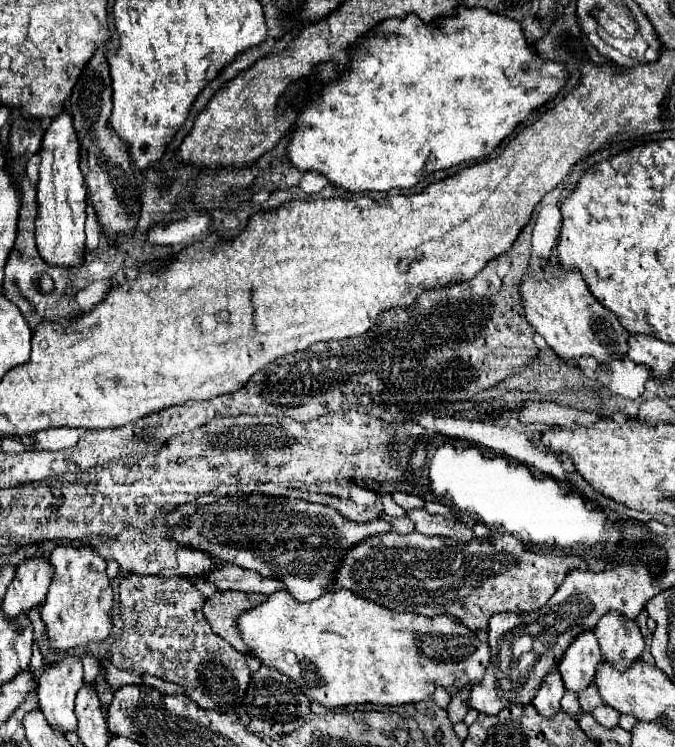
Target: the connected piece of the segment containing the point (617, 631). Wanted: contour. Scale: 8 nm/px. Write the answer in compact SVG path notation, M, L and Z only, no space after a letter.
M606 614L594 628L602 658L606 664L624 672L640 660L644 650L644 638L632 620L624 620L620 614Z

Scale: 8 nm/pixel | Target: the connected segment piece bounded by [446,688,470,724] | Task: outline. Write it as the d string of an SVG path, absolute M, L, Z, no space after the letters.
M470 688L460 690L456 696L452 696L452 700L450 700L448 708L446 708L450 724L456 724L456 722L460 722L466 716L466 712L468 712L466 710L466 694L470 694Z

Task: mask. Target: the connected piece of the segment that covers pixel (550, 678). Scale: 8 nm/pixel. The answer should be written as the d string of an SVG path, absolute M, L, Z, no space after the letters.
M558 672L548 674L542 682L542 688L538 692L538 696L534 698L534 708L544 716L544 718L552 718L558 710L560 710L560 700L564 696L564 686L562 686L562 678Z

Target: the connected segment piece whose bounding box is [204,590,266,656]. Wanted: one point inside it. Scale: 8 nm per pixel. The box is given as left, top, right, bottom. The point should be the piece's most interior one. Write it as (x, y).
(222, 610)

